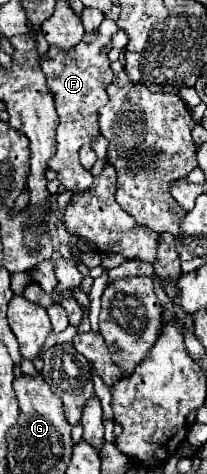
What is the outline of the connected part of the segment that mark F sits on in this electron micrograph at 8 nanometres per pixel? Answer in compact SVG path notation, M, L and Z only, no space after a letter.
M105 17L97 33L85 35L83 41L75 45L75 49L71 49L71 53L59 53L59 49L51 47L49 53L41 59L41 69L47 77L47 85L53 93L55 109L59 115L59 129L55 137L57 153L51 159L49 167L57 171L57 179L69 193L85 193L93 183L93 175L79 165L79 149L99 135L99 109L107 103L107 87L113 81L113 71L107 59L107 53L111 49L109 41L117 29L119 27L115 25L115 21Z

